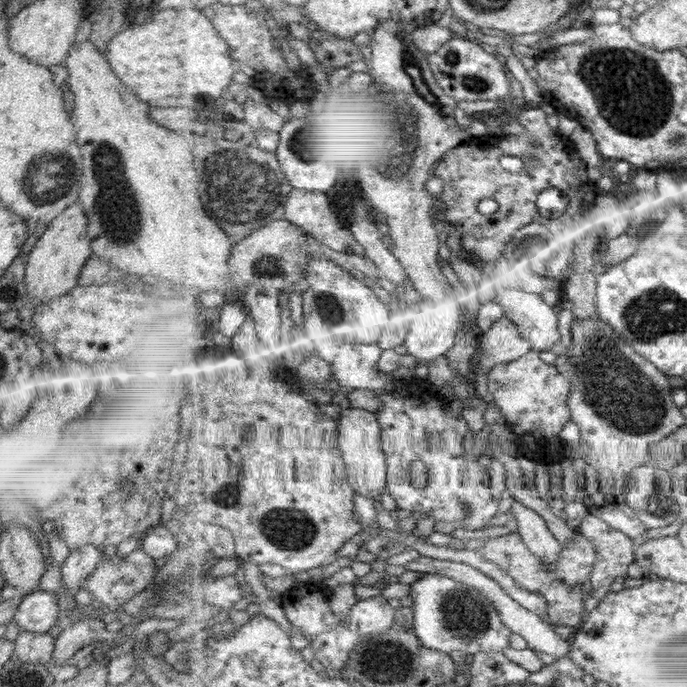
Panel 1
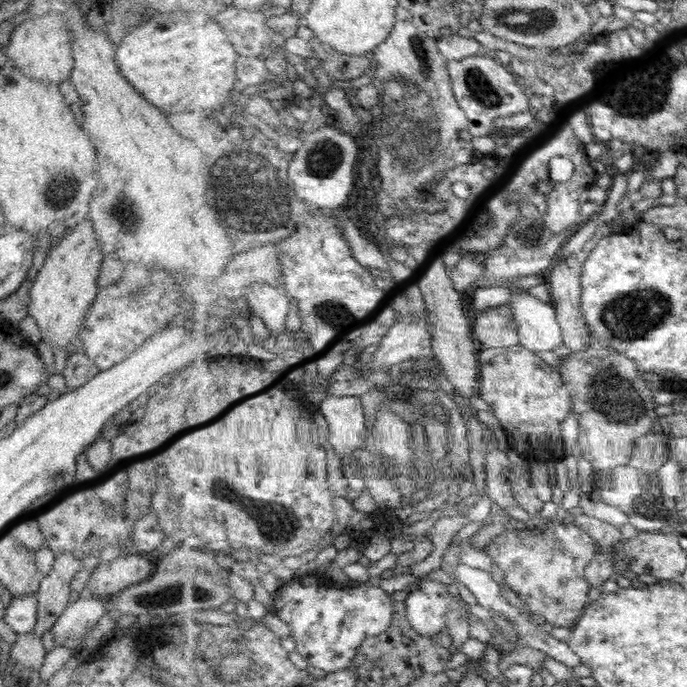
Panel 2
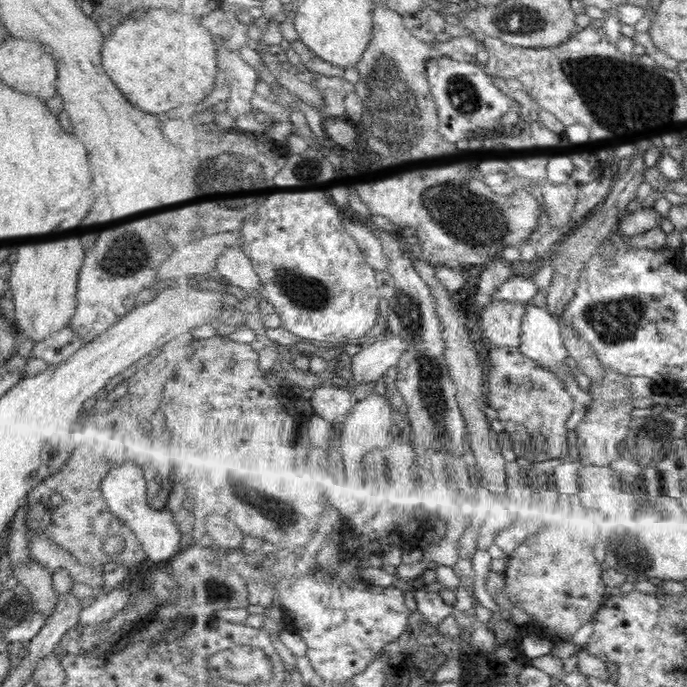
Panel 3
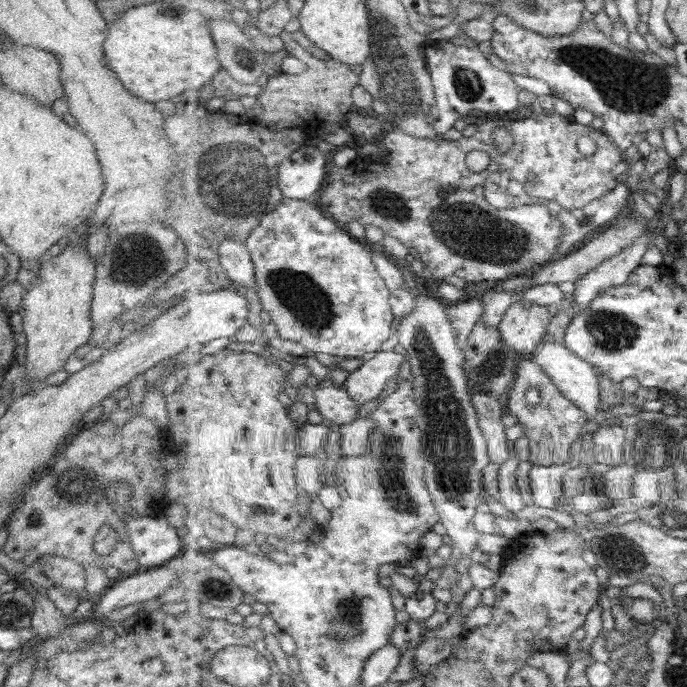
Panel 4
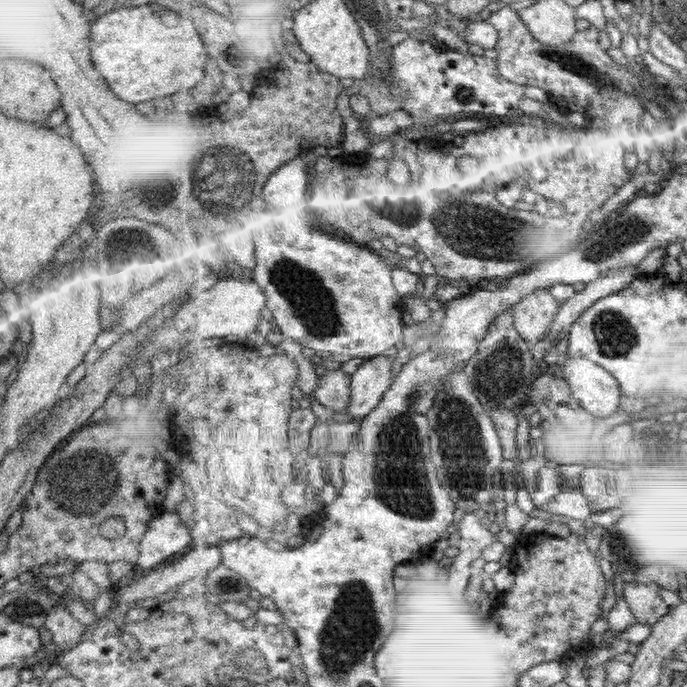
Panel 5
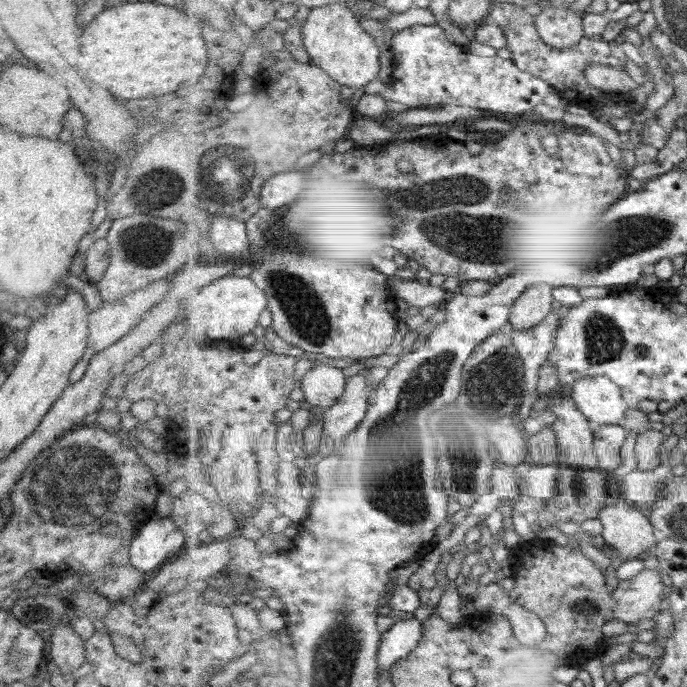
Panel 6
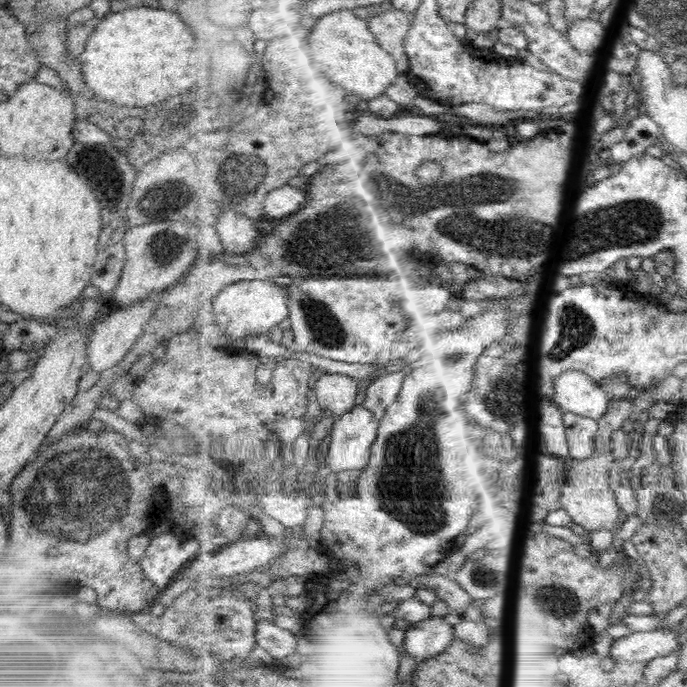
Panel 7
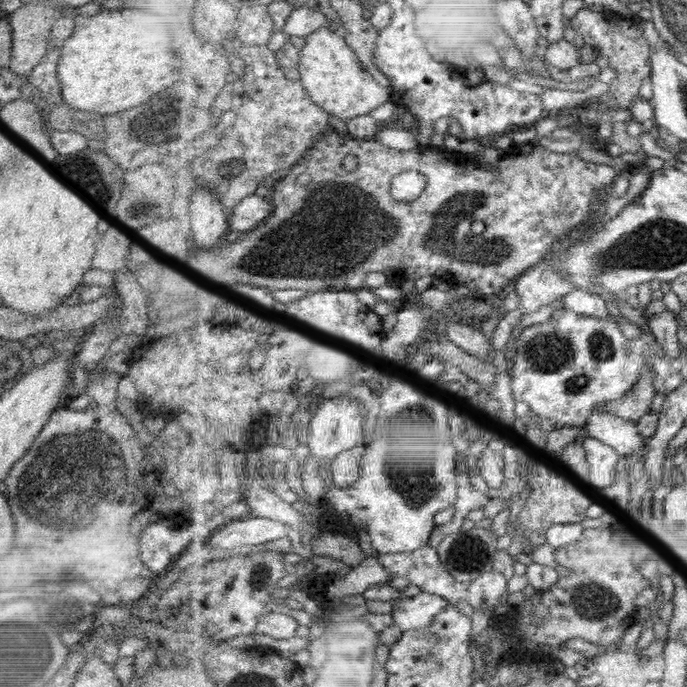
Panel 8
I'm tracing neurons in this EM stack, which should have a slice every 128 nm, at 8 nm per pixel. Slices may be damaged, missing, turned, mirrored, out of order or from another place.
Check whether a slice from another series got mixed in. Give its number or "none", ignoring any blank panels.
none

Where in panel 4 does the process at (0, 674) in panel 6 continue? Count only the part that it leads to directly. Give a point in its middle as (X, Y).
(7, 639)

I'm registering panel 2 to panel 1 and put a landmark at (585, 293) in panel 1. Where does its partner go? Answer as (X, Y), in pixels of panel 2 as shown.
(572, 285)

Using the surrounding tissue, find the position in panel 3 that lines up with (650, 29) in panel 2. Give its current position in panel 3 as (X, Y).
(631, 24)

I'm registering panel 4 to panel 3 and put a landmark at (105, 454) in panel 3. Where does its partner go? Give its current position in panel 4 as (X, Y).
(98, 463)

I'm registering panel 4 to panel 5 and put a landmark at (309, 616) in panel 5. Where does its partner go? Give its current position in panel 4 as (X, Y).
(302, 619)

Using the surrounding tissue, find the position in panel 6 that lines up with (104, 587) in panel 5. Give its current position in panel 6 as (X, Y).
(97, 590)

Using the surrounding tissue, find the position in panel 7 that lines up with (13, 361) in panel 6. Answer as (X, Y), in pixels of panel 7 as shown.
(19, 369)

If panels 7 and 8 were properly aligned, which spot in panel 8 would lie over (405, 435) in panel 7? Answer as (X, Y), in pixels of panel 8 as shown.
(404, 405)

